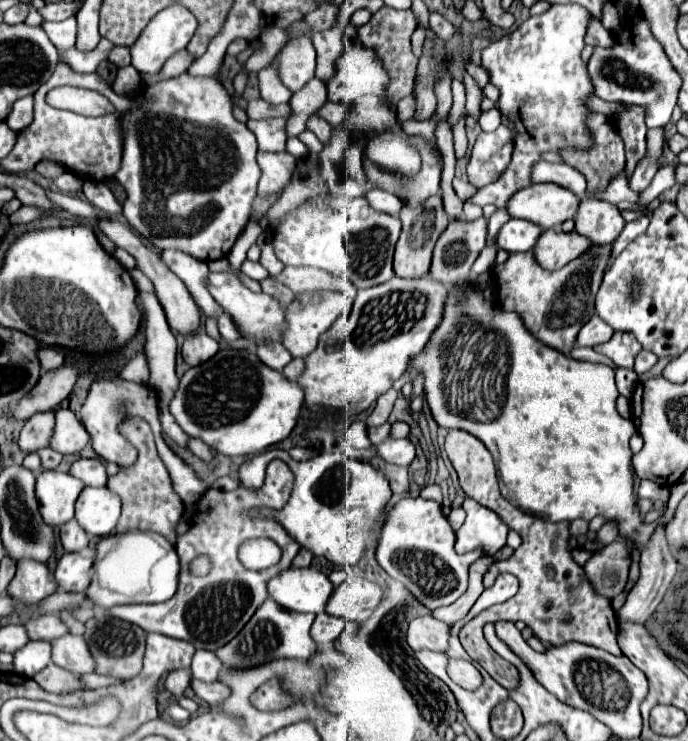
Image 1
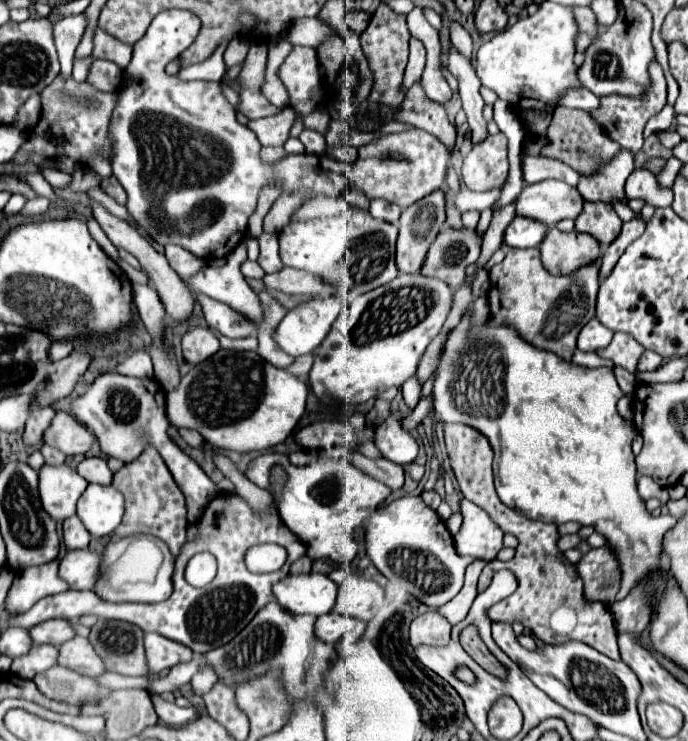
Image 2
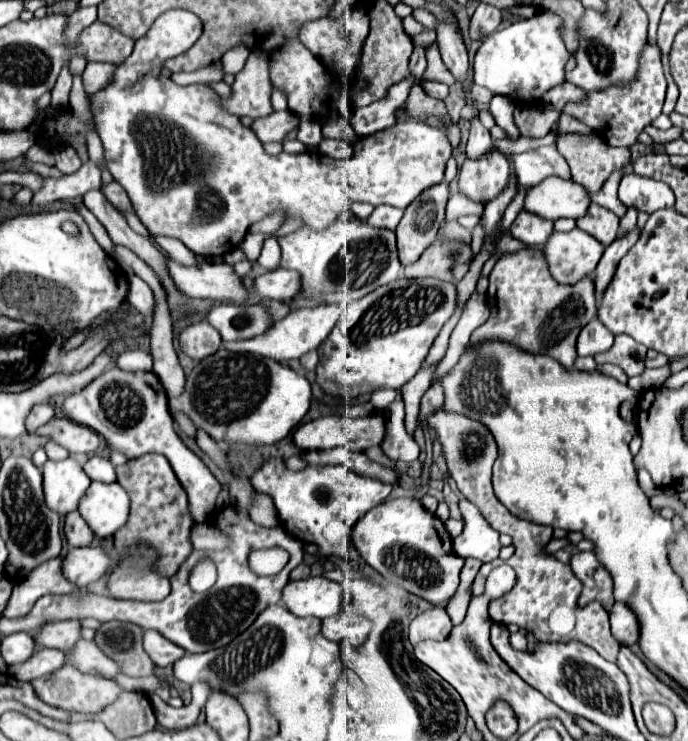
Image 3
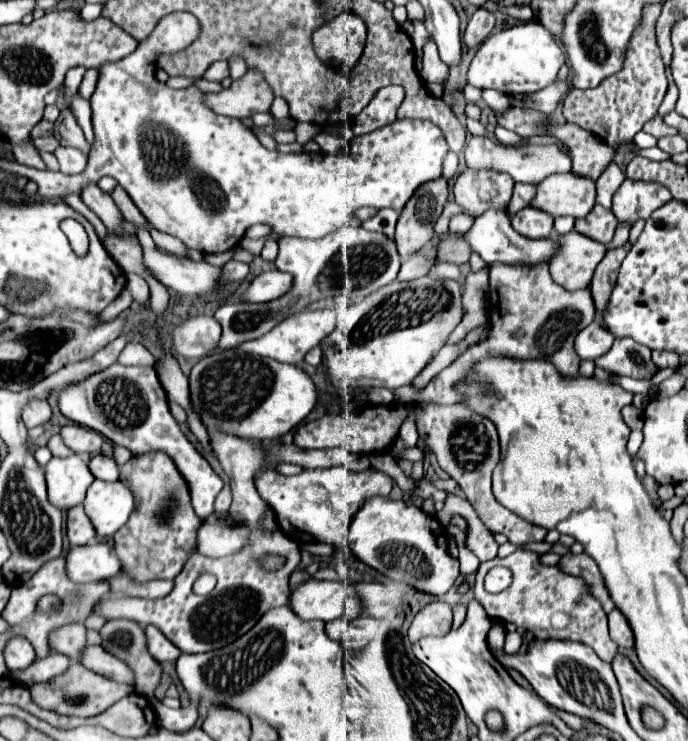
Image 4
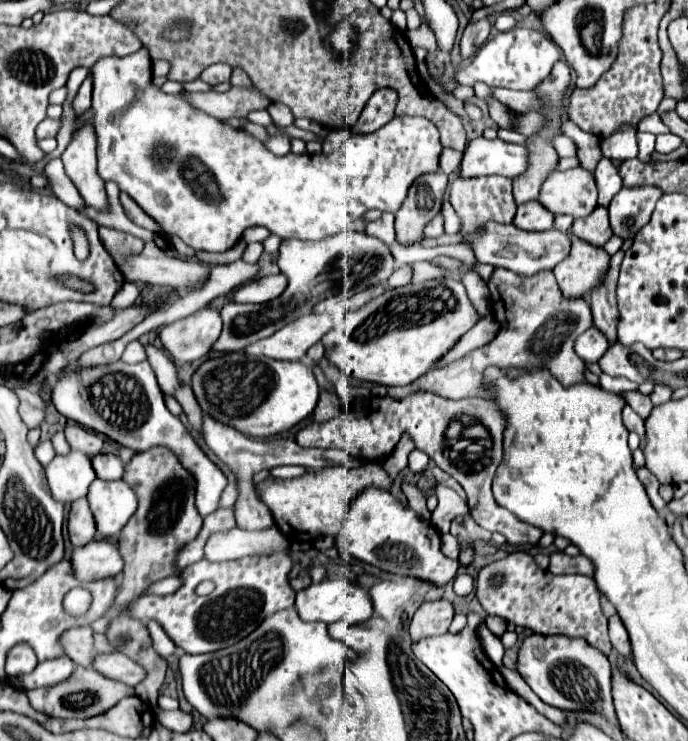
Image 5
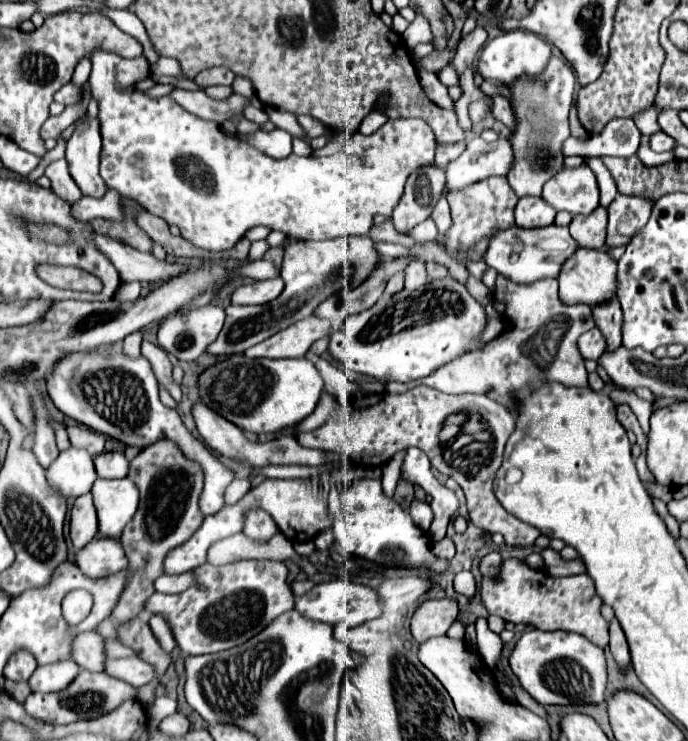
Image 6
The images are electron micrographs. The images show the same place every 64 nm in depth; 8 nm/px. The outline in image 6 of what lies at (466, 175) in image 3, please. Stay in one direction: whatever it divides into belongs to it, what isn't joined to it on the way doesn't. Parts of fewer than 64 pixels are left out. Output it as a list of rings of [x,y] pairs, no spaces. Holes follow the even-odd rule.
[[[502,176],[480,180],[462,192],[450,192],[446,198],[452,210],[452,226],[444,234],[444,246],[448,254],[462,266],[466,266],[468,260],[480,262],[484,258],[484,248],[488,248],[492,232],[500,232],[500,228],[510,228],[514,224],[514,206],[518,202],[518,196]]]

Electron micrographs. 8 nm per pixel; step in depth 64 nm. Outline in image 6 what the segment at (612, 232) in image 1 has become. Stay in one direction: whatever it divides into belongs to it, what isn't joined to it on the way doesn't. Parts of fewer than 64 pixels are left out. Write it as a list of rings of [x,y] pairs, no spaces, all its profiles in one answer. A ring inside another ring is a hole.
[[[598,206],[594,212],[588,216],[574,216],[570,222],[570,232],[572,238],[584,248],[596,248],[600,250],[604,246],[606,238],[606,208]]]

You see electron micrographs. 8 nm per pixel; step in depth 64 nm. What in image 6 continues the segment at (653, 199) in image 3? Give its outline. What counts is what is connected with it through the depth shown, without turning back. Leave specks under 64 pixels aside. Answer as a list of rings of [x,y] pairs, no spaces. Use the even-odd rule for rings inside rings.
[[[618,194],[614,202],[608,206],[608,232],[604,246],[626,246],[632,240],[632,236],[636,236],[644,228],[644,224],[650,218],[650,212],[650,200]]]

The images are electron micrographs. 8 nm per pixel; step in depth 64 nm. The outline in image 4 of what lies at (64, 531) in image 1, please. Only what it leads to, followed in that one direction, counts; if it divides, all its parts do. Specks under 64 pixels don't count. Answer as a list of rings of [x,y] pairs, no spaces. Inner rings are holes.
[[[78,504],[76,508],[70,508],[70,510],[68,510],[66,530],[68,530],[66,534],[68,534],[68,540],[70,540],[72,546],[90,544],[90,542],[94,542],[94,538],[96,538],[94,526],[90,524],[90,518],[86,516],[82,504]]]

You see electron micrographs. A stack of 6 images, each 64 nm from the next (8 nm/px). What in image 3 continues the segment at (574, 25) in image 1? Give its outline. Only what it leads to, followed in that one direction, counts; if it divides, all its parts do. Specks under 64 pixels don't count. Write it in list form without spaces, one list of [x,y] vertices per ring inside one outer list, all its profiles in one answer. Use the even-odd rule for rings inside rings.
[[[540,12],[530,20],[518,20],[512,26],[486,36],[474,56],[474,84],[500,96],[512,96],[512,100],[520,104],[538,104],[546,90],[566,82],[564,66],[570,52],[558,34],[558,24],[560,20],[556,16]],[[452,192],[450,200],[448,200],[448,206],[446,206],[446,220],[444,222],[452,222],[454,218],[464,216],[464,214],[476,214],[476,216],[480,216],[482,210],[484,210],[484,204],[470,202],[460,192]]]

